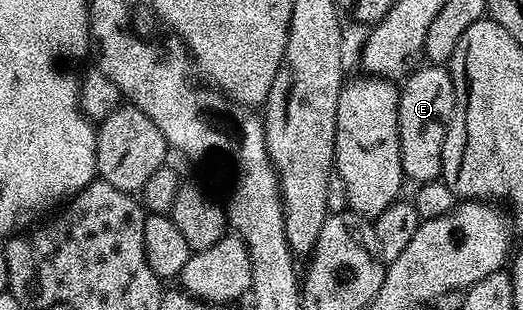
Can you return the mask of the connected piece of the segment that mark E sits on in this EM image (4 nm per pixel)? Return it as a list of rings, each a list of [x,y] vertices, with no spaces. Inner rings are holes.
[[[442,65],[420,67],[401,84],[398,92],[398,136],[402,173],[414,185],[431,183],[441,176],[446,127],[454,116],[454,86],[449,70]]]

